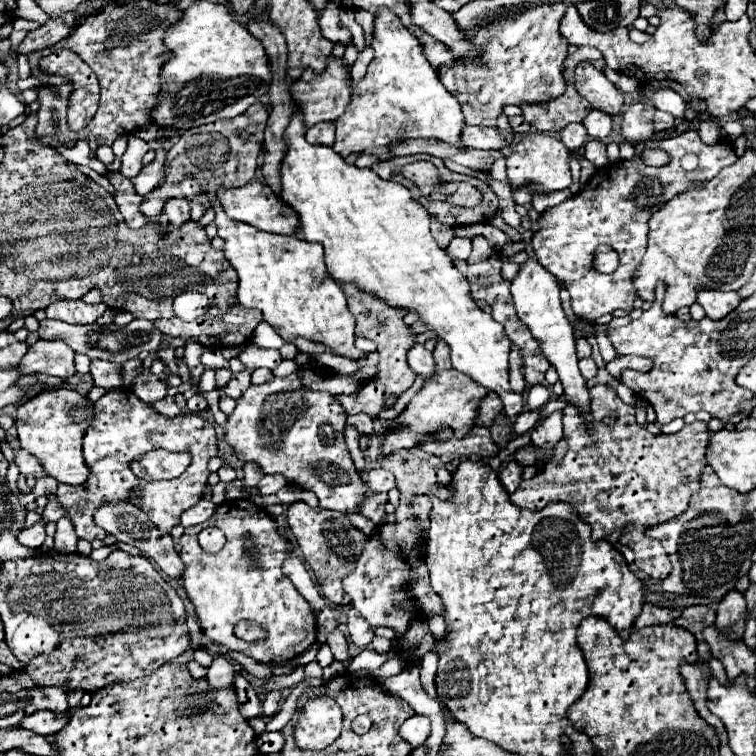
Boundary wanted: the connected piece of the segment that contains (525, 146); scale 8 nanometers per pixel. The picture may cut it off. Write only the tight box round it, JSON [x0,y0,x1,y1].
[506,132,570,195]

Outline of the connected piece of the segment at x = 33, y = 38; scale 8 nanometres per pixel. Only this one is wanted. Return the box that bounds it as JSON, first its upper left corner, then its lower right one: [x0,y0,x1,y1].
[16,13,74,55]

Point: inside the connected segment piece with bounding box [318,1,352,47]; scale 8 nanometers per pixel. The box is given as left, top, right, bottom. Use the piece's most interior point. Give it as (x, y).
(332, 29)

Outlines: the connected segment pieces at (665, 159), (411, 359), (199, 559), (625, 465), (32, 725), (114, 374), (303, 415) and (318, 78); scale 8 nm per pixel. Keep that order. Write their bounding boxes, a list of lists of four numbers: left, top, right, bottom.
[[640,149,670,167],[408,345,434,379],[180,499,316,665],[510,385,708,579],[20,711,70,735],[90,359,122,389],[224,373,368,515],[290,57,350,127]]

